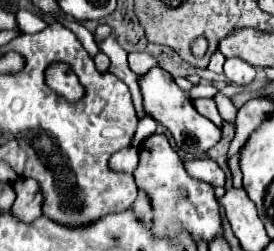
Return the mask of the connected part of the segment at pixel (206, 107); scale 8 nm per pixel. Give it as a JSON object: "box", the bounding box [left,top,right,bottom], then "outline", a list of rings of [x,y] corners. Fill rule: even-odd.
{"box":[194,98,224,128],"outline":[[[198,98],[198,100],[194,100],[194,106],[198,108],[198,112],[200,112],[202,116],[206,116],[206,118],[208,118],[210,122],[214,122],[218,128],[224,126],[224,122],[220,120],[218,108],[216,108],[216,104],[214,104],[212,98]]]}

